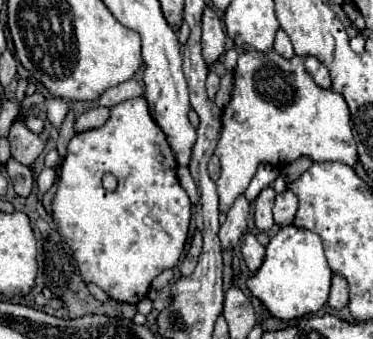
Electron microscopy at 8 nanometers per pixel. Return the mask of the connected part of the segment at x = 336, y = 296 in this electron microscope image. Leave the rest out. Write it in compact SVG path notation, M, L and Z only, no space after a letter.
M335 275L333 277L333 285L331 285L331 295L329 295L329 305L333 309L343 309L349 303L349 285L345 281L343 275Z

